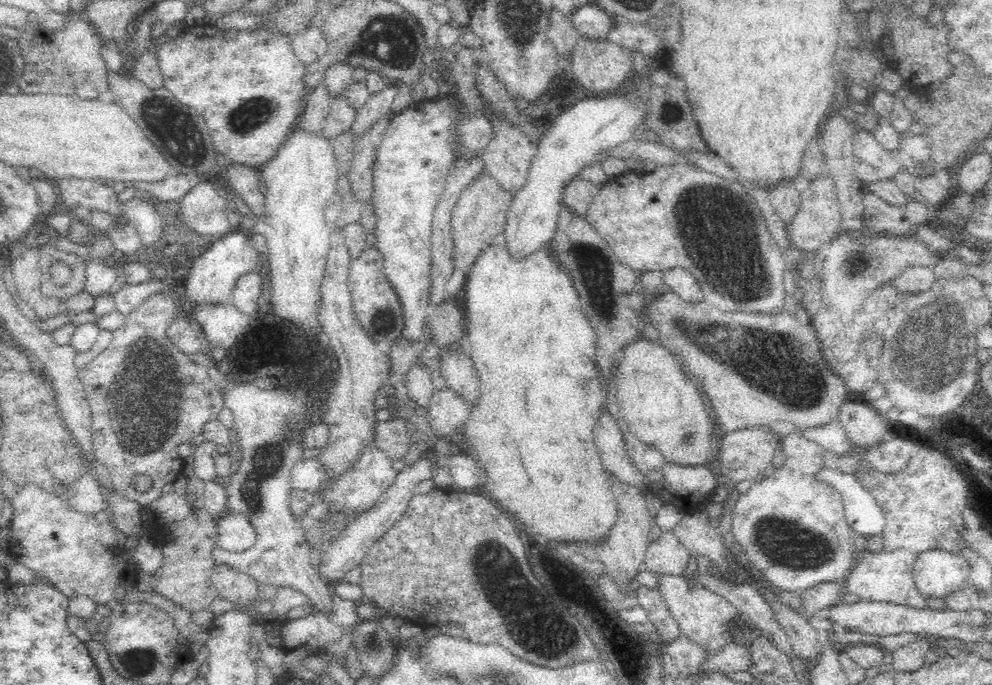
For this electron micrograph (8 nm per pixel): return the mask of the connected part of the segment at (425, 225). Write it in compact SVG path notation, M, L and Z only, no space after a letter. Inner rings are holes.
M447 97L418 101L389 120L375 158L373 193L370 203L375 208L377 240L374 246L384 255L384 273L404 309L402 339L424 339L431 309L432 214L438 206L453 160L453 102Z

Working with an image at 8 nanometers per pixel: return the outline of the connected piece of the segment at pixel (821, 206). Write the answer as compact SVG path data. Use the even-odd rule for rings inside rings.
M816 178L808 185L808 188L801 194L801 203L798 212L791 220L788 231L790 246L793 249L809 252L816 252L818 248L827 245L832 238L836 238L838 230L840 230L840 206L836 197L832 181L824 180L824 178Z

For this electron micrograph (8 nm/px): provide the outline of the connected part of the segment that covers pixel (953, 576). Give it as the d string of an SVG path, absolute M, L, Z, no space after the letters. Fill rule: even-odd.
M930 550L920 554L911 569L920 595L944 598L963 591L963 585L958 584L958 572L970 572L970 566L973 565L960 554Z

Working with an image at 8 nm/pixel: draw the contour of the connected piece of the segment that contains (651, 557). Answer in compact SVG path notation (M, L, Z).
M672 531L664 532L660 536L653 534L644 556L644 569L657 573L659 576L682 577L684 570L690 564L690 553L691 551L682 545L682 542L680 542Z

